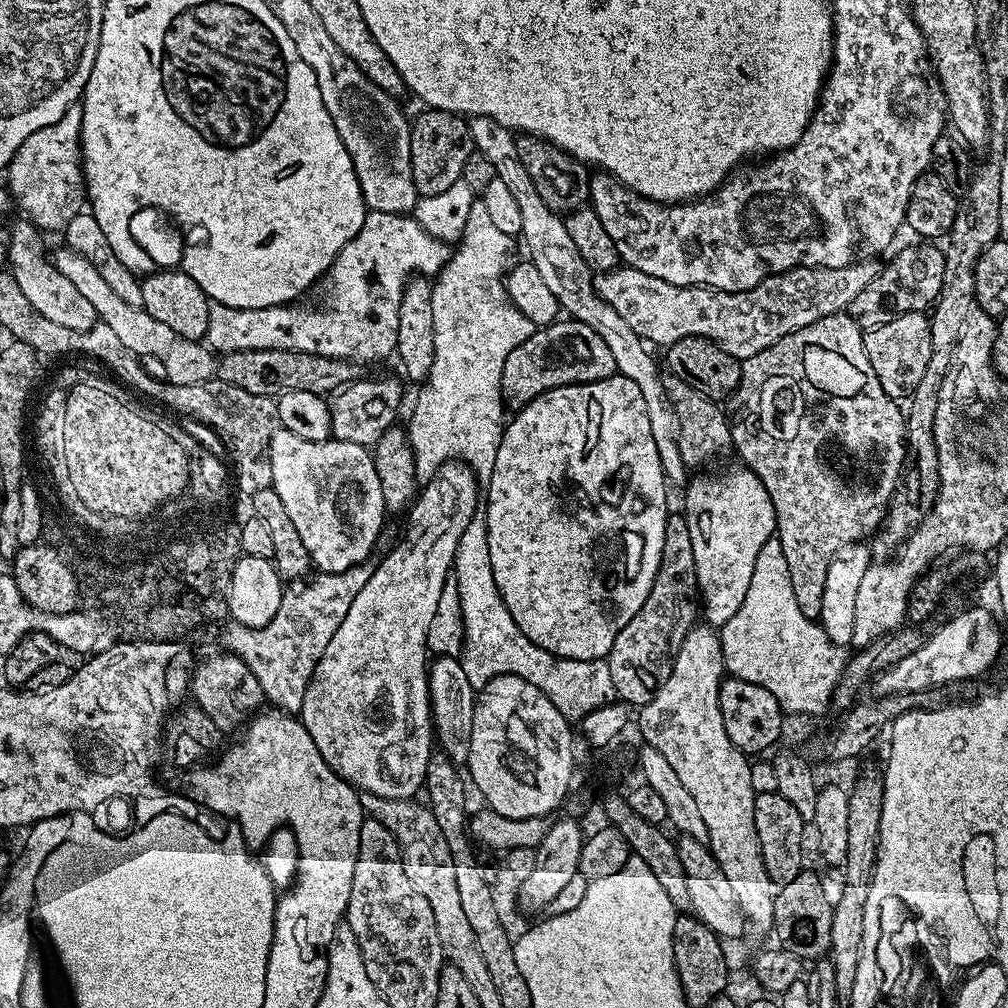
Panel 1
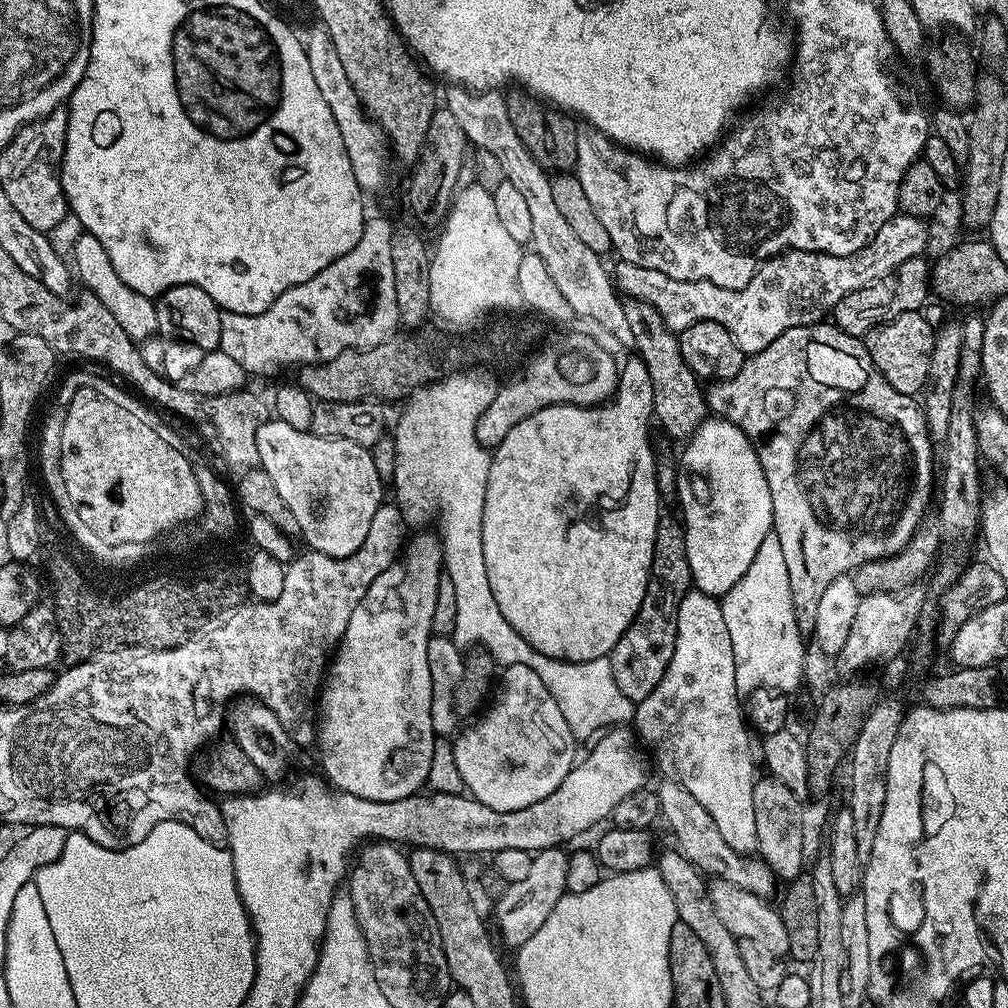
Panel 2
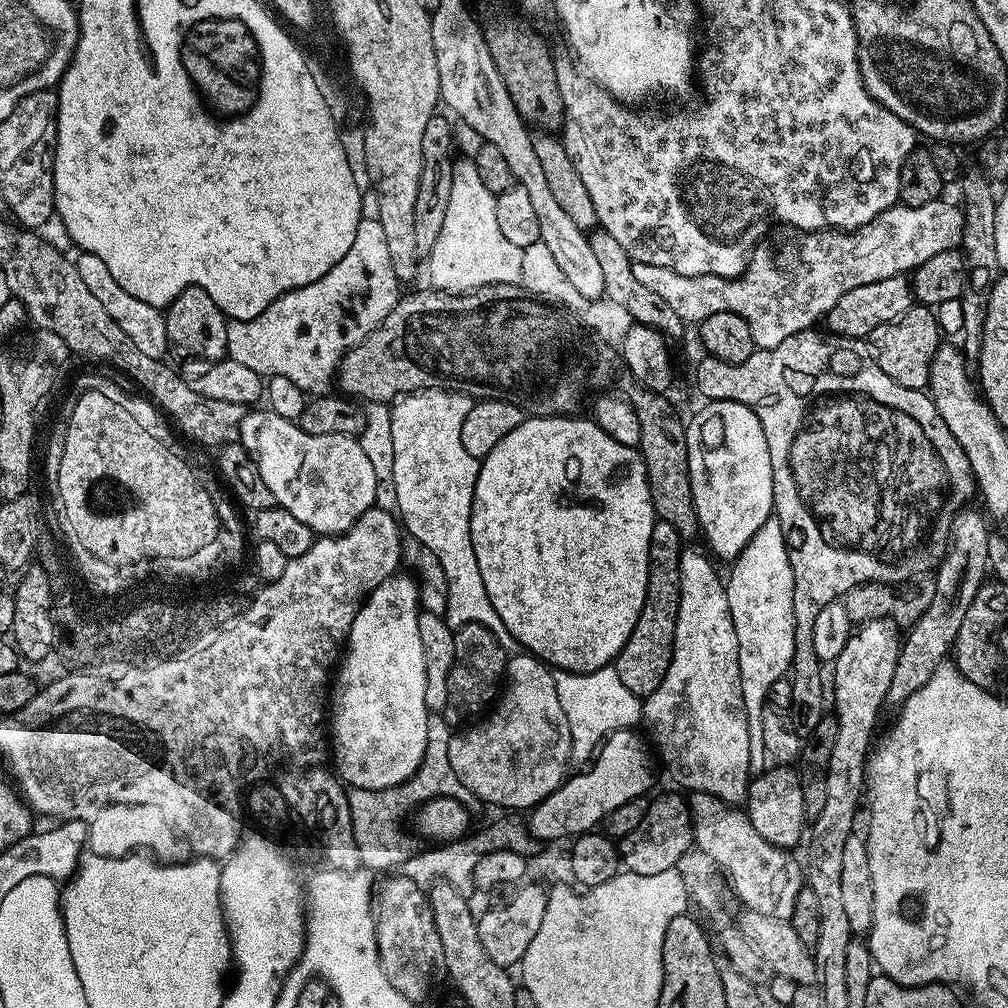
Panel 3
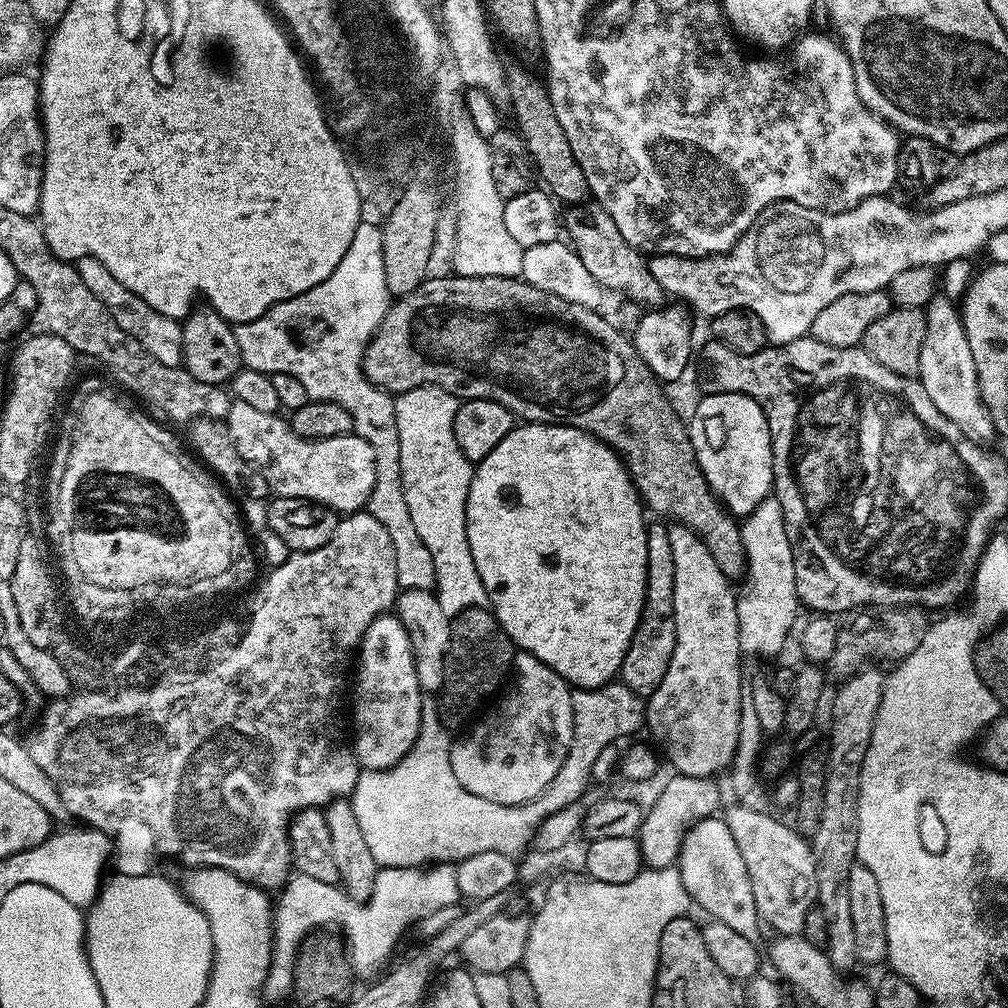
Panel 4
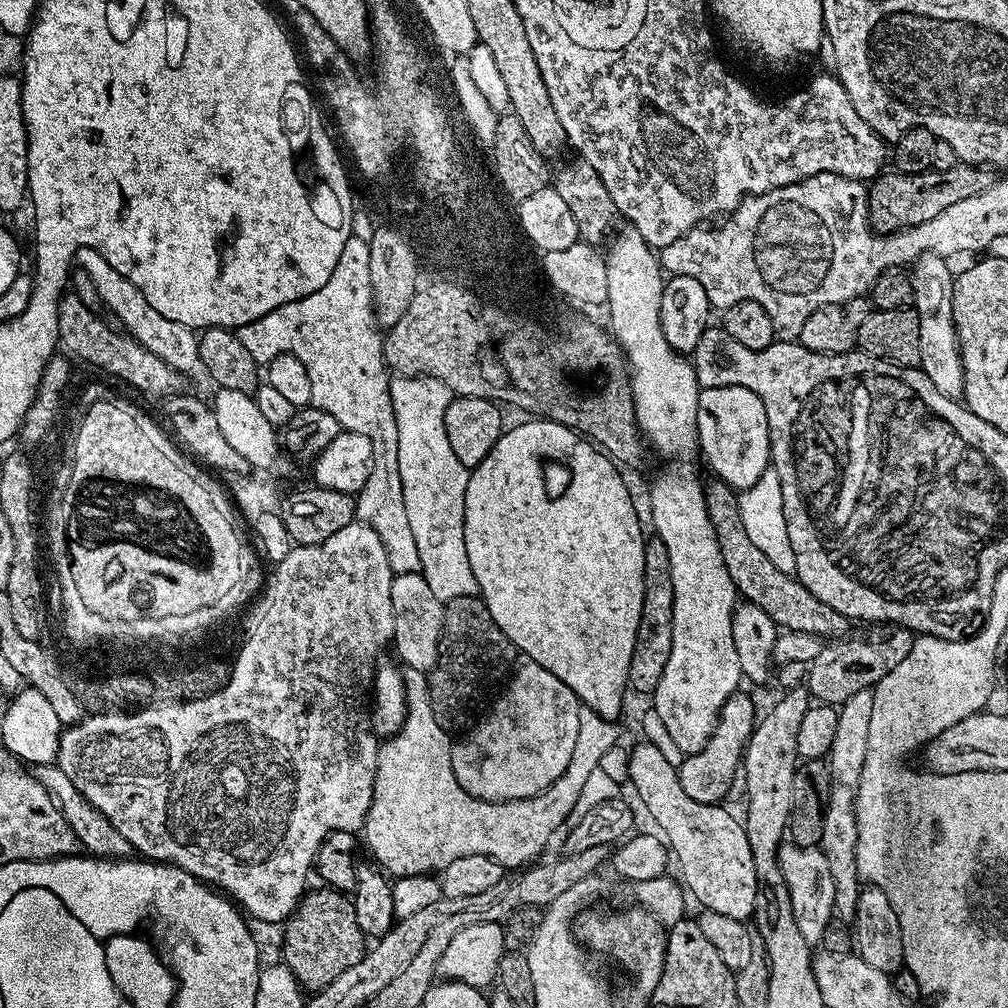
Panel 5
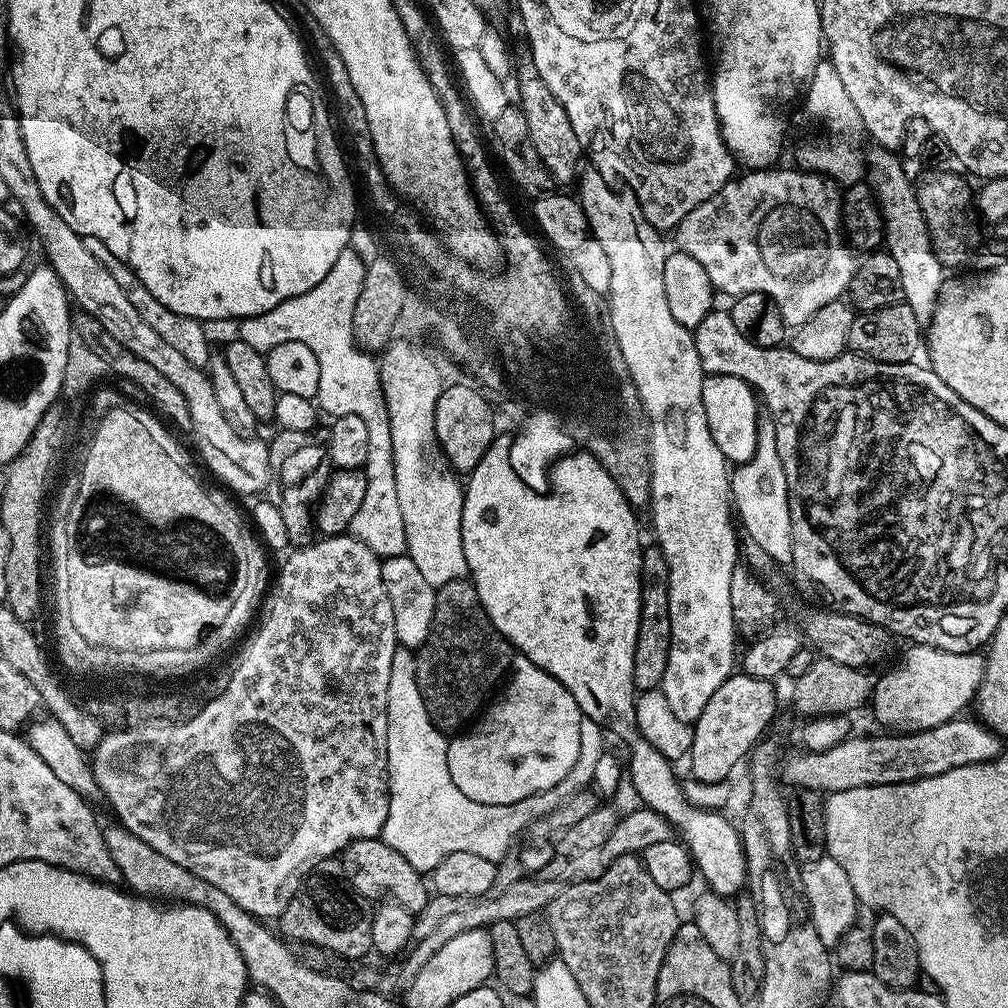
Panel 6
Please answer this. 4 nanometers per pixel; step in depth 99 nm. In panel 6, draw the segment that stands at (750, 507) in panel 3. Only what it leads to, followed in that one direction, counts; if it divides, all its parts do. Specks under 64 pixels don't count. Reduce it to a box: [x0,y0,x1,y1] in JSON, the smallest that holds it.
[702,375,762,466]

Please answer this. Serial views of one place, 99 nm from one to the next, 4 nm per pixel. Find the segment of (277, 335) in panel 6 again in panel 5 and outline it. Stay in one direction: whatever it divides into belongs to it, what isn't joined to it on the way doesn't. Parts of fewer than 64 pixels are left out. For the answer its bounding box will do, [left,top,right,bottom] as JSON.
[235,235,419,575]

